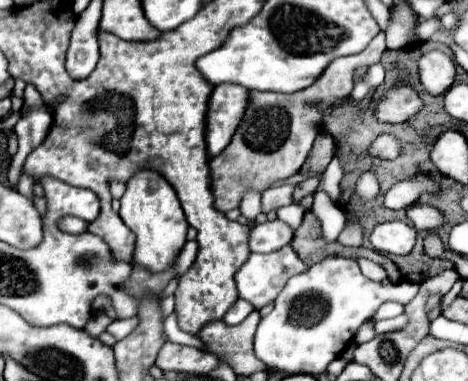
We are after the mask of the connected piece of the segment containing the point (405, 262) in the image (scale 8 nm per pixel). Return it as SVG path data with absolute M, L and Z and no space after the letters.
M417 233L415 249L405 257L393 257L393 263L399 267L403 279L411 283L421 283L427 277L439 275L443 269L437 269L437 259L429 259L423 251L423 239L427 233Z

